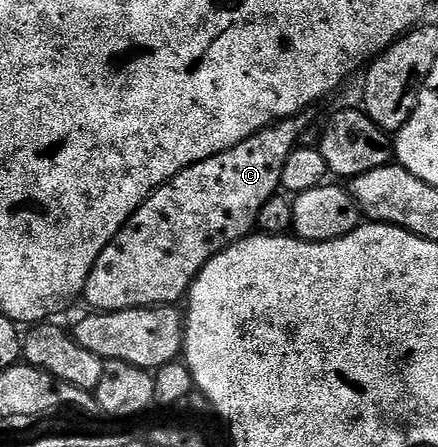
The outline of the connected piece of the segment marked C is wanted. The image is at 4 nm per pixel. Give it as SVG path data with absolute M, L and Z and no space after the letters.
M296 114L269 124L240 144L234 144L229 150L181 170L166 184L155 189L143 205L131 213L131 217L105 246L105 250L101 250L81 290L82 299L87 299L92 309L101 312L119 312L122 308L144 306L171 306L182 301L190 292L195 275L218 252L248 235L256 227L261 206L265 206L265 202L269 202L269 198L280 191L281 170L285 170L285 158L289 158L304 130L303 118Z

